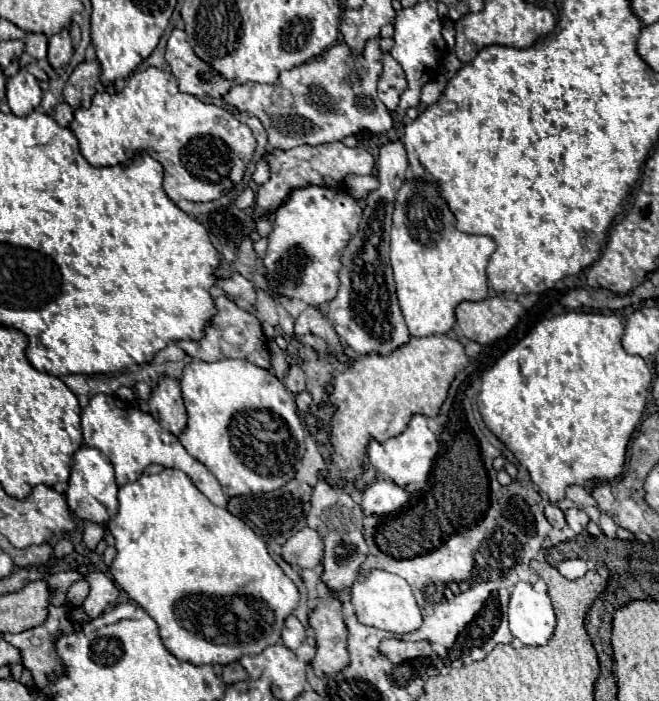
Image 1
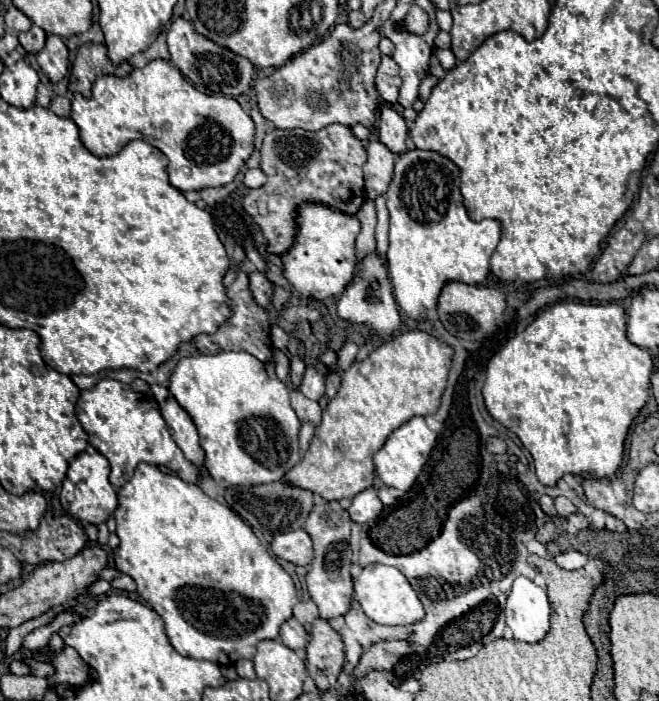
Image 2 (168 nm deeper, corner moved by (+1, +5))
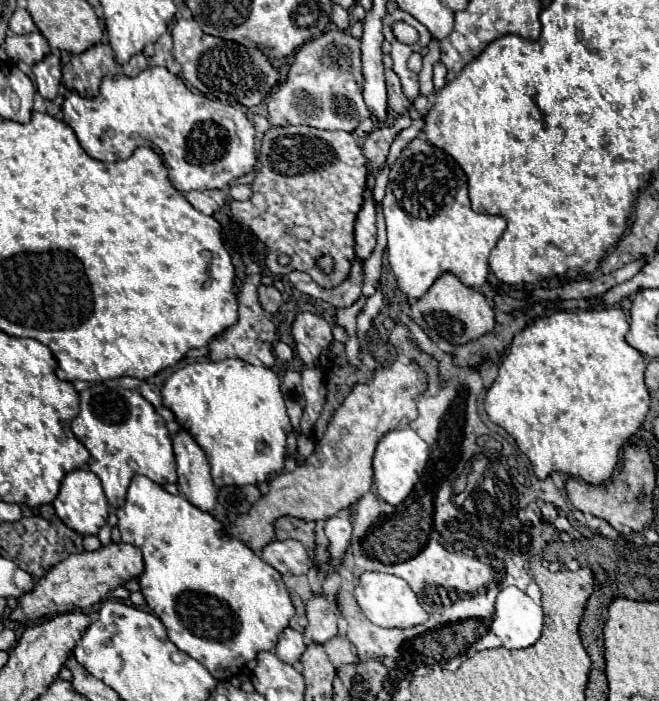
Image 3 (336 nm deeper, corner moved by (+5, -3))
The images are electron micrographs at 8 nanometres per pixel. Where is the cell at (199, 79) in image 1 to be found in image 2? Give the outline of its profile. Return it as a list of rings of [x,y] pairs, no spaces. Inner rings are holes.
[[[178,17],[170,31],[168,31],[168,47],[172,55],[172,63],[190,79],[194,81],[194,87],[202,93],[212,95],[226,95],[226,97],[238,97],[246,95],[252,89],[252,81],[256,77],[256,67],[246,57],[240,57],[232,53],[230,49],[224,49],[222,45],[216,45],[214,41],[208,41],[206,37],[200,37],[196,29],[192,29],[192,21]]]

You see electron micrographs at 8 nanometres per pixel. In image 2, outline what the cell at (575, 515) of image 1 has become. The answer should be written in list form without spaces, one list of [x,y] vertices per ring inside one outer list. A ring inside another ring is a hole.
[[[556,497],[554,499],[554,507],[556,507],[556,511],[558,511],[560,517],[568,517],[570,513],[576,511],[576,507],[572,505],[572,501],[566,499],[566,497]]]

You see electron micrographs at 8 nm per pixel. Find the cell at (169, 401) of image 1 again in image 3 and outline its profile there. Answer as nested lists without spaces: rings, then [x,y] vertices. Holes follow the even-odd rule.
[[[184,429],[172,435],[172,445],[174,445],[176,463],[178,463],[180,491],[198,509],[212,511],[216,505],[216,487],[212,483],[210,465],[204,451]]]

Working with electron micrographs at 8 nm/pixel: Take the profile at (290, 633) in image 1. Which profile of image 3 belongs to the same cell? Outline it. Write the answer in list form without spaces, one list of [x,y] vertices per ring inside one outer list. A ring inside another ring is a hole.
[[[286,627],[282,633],[280,633],[280,639],[278,639],[278,645],[274,649],[274,653],[288,665],[294,665],[298,663],[300,655],[304,653],[306,649],[306,643],[304,643],[304,635],[300,631],[294,631],[290,627]]]

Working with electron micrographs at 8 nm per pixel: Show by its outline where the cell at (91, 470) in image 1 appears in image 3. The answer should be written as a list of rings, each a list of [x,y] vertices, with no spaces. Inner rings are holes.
[[[74,469],[70,471],[62,485],[60,485],[60,493],[58,497],[54,499],[54,509],[56,509],[56,515],[70,527],[70,529],[76,529],[78,533],[82,535],[98,535],[100,527],[106,525],[106,519],[108,519],[108,499],[102,491],[102,483],[98,479],[96,473],[92,473],[90,469]]]

